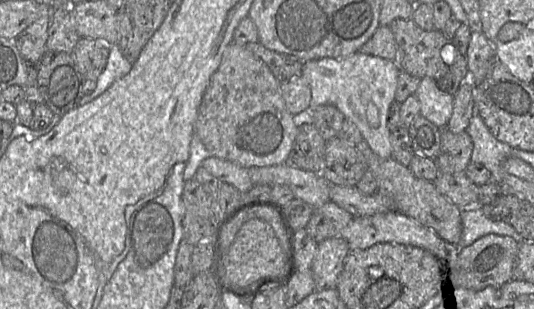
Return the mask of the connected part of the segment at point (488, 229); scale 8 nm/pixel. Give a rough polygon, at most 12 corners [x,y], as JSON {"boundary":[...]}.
{"boundary":[[481,206],[462,211],[459,247],[488,234],[518,238],[513,226]]}

